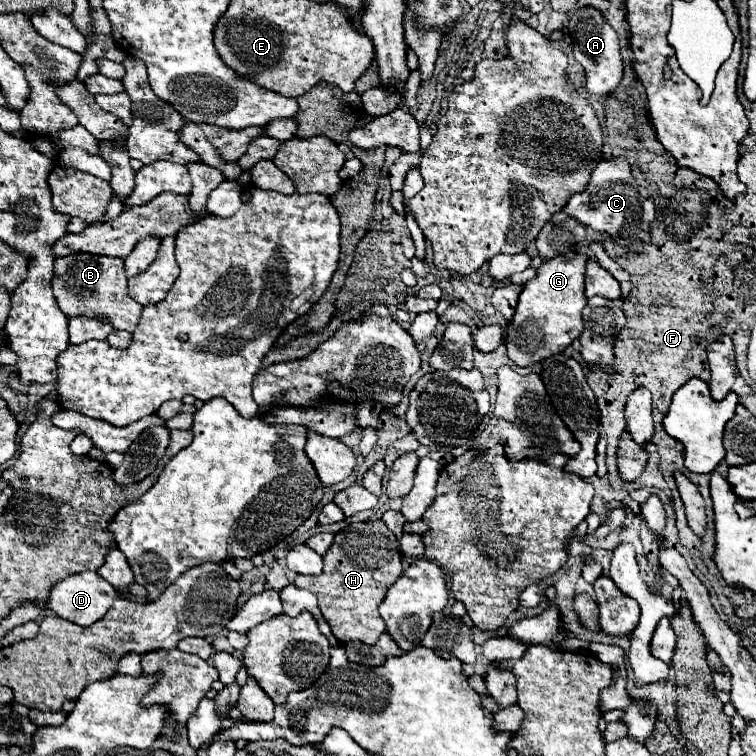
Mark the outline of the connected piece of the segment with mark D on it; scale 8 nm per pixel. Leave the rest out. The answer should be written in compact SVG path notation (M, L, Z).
M82 571L80 575L70 575L68 579L62 579L56 587L52 587L50 597L48 597L48 609L54 611L62 619L88 627L106 615L114 599L116 599L114 587L108 581L104 581L98 575L98 571Z

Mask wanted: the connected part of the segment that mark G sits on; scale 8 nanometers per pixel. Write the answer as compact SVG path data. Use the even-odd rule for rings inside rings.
M566 253L544 261L538 267L534 279L526 281L516 305L516 313L508 323L508 357L520 365L528 367L550 355L564 351L584 329L582 309L586 305L584 295L584 267L588 257L584 253Z

